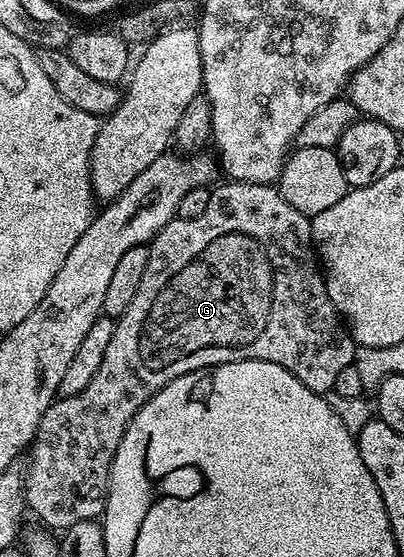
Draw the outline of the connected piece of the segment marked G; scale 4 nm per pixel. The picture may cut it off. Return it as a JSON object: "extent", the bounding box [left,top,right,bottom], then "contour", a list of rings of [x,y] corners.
{"extent":[23,182,356,533],"contour":[[[220,182],[211,191],[209,206],[201,217],[170,219],[156,233],[149,244],[145,277],[141,277],[141,286],[129,309],[115,319],[113,338],[105,349],[101,369],[93,373],[93,381],[81,393],[56,398],[45,417],[41,417],[29,448],[31,460],[23,481],[26,506],[44,528],[59,533],[77,525],[77,521],[98,520],[107,504],[113,457],[129,421],[133,421],[145,401],[185,373],[246,359],[269,361],[289,369],[313,393],[326,396],[335,389],[341,369],[354,364],[356,350],[355,340],[333,301],[329,301],[325,276],[313,246],[310,218],[293,209],[281,197],[278,186]]]}

